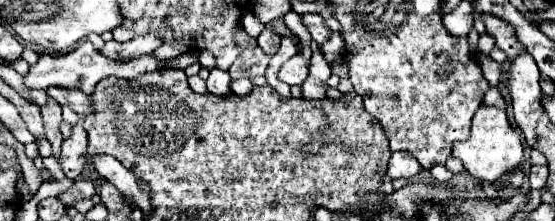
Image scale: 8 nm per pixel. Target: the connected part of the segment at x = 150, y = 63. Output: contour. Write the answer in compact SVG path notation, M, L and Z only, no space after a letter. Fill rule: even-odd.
M81 41L71 53L65 55L41 55L37 65L29 69L29 73L25 75L25 85L31 89L47 89L47 87L61 87L61 89L79 89L87 95L91 95L95 91L95 85L105 79L105 77L123 77L123 79L135 79L141 77L149 71L155 71L157 67L161 67L165 61L155 59L153 55L145 55L133 61L109 61L107 57L101 57L101 53L89 43L89 41Z

